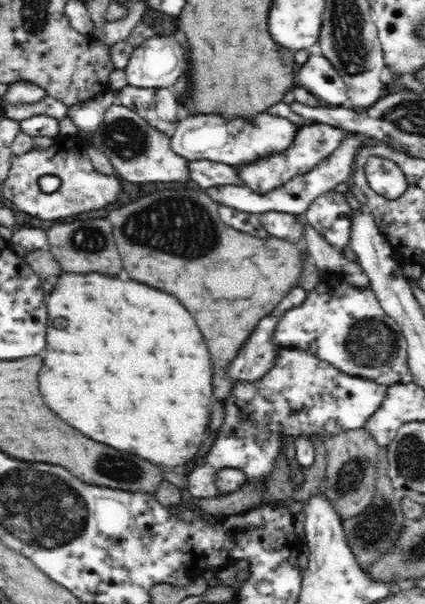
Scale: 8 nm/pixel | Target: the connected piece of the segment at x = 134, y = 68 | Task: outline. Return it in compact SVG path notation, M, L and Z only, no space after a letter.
M156 35L146 39L134 48L124 69L128 85L171 89L177 83L181 60L182 47L178 37Z

